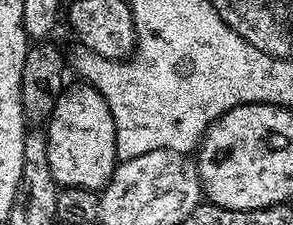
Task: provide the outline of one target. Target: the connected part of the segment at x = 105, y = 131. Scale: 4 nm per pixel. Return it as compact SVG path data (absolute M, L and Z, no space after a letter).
M87 83L69 84L58 95L58 103L54 103L54 111L46 126L51 174L58 186L69 189L82 187L100 191L112 178L118 164L116 156L116 128L114 115L110 115L110 107L103 95Z

